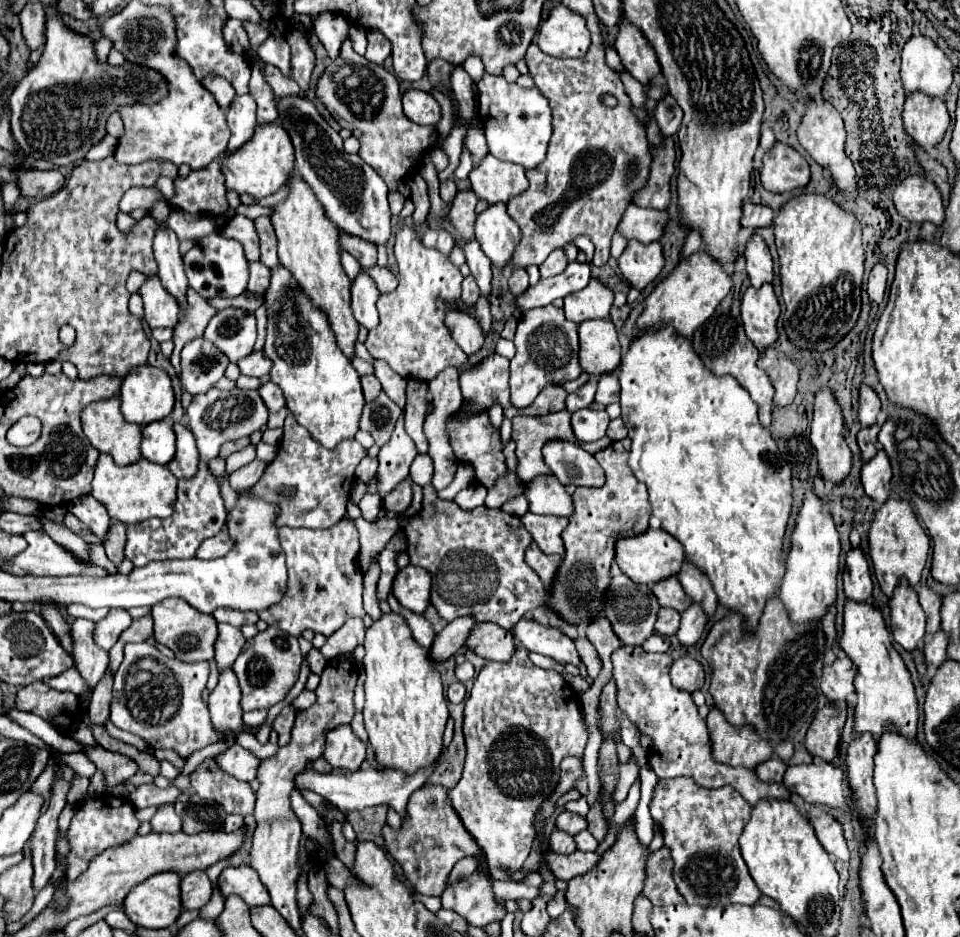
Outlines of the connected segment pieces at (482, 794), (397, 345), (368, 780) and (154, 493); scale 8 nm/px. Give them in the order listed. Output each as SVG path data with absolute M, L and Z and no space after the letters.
M520 647L508 663L488 661L474 681L464 709L464 737L468 747L466 765L458 785L448 791L448 799L464 827L484 851L492 875L500 881L510 879L510 875L504 873L504 867L516 871L524 865L536 835L536 811L540 811L540 803L544 803L544 799L556 789L560 761L568 755L582 757L584 753L588 727L578 703L578 693L556 671L536 667L524 647Z
M400 223L396 227L394 255L402 279L392 293L380 295L380 323L368 331L364 345L374 359L384 359L402 377L430 381L448 365L460 367L468 357L460 351L444 325L444 313L448 311L446 301L456 301L460 297L460 283L464 277L446 255L422 245L412 223Z
M444 751L436 757L436 761L430 767L424 767L422 771L412 773L412 775L408 775L400 769L384 769L384 767L380 767L380 769L376 769L376 767L358 769L358 771L332 769L330 773L318 773L314 769L304 769L294 777L294 785L296 785L296 789L308 789L308 791L322 795L324 799L328 799L332 805L336 805L344 813L346 811L360 811L360 809L372 807L372 805L388 805L404 817L408 797L426 783L426 779L436 771L436 767L442 763L442 759L444 759Z
M102 453L94 471L92 495L108 509L114 521L132 525L152 517L160 517L160 519L170 517L176 501L176 485L178 485L178 479L168 471L168 467L148 463L146 459L140 459L134 465L120 467L114 463L110 455Z

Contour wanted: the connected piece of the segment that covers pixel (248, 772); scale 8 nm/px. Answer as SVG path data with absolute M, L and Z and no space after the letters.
M238 743L232 745L228 751L216 755L214 761L218 763L218 767L222 771L226 771L228 775L232 775L236 779L242 779L246 783L250 783L256 777L256 769L260 765L260 759L254 757L244 747L240 747Z

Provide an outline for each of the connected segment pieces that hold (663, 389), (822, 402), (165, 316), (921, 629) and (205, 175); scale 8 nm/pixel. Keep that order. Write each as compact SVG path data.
M660 327L656 331L646 331L640 337L636 337L634 341L630 341L628 351L622 355L620 371L616 375L618 375L618 381L620 381L622 421L624 421L626 429L628 429L628 437L632 441L628 465L630 465L634 477L638 481L646 483L646 487L648 487L652 515L660 517L664 531L668 531L672 537L676 537L682 543L682 547L686 551L686 557L696 567L704 569L704 573L708 575L708 579L714 585L714 591L716 591L720 603L726 609L730 609L730 611L740 611L748 619L746 623L748 623L750 629L756 627L758 619L760 619L760 615L764 611L766 601L776 593L776 589L780 589L780 581L784 577L782 537L784 537L788 515L790 515L790 507L792 507L792 473L790 473L790 467L780 457L776 441L772 439L770 431L764 429L758 423L758 407L756 407L756 403L752 403L748 393L740 387L740 383L732 375L722 375L722 377L712 375L712 371L708 371L704 367L704 363L700 363L700 357L692 351L690 339L678 335L670 327Z
M822 387L816 391L816 397L814 397L814 419L812 419L810 441L818 453L818 465L820 465L822 477L826 481L832 481L834 485L838 485L850 473L850 463L852 463L852 453L850 453L842 433L844 433L842 409L840 409L834 393L828 387Z
M148 275L144 285L138 289L142 301L144 301L144 321L156 329L156 327L174 327L180 315L180 305L168 291L162 287L158 275Z
M900 583L890 599L890 627L894 641L906 651L916 651L926 633L926 615L918 603L918 593Z
M220 157L206 169L190 171L186 179L176 179L176 195L172 207L182 207L188 213L220 215L228 209L224 175L220 171Z

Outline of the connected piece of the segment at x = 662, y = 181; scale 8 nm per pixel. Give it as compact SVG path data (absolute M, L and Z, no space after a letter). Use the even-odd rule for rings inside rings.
M664 139L664 147L652 149L652 171L646 187L636 193L638 207L666 209L670 205L670 179L674 173L674 141Z

